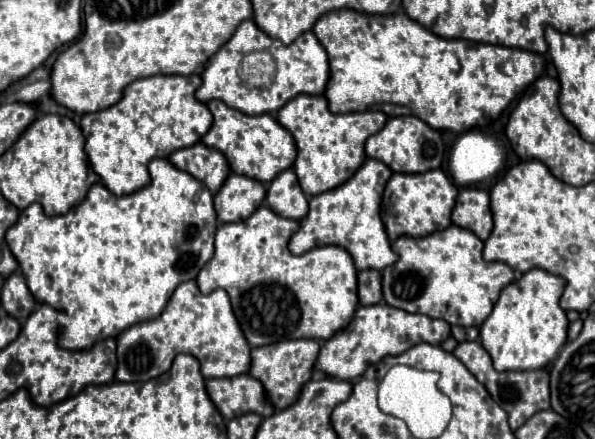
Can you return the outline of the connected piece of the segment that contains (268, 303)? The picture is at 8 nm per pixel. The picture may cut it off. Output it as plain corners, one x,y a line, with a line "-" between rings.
261,206
243,222
221,224
215,234
215,254
203,266
197,276
197,286
203,294
223,288
233,304
233,312
243,328
247,342
255,346
265,346
289,338
315,338
329,340
337,332
349,326
359,306
357,298
357,268
353,258
341,246
319,246
311,252
295,256
289,252
289,238
297,232
299,222
283,218
267,206

